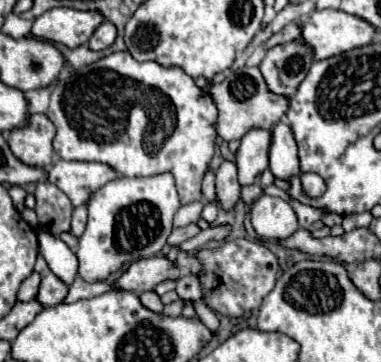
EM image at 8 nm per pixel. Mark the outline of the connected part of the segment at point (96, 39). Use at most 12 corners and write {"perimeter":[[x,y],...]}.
{"perimeter":[[104,21],[90,37],[92,51],[108,49],[116,39],[116,27]]}

